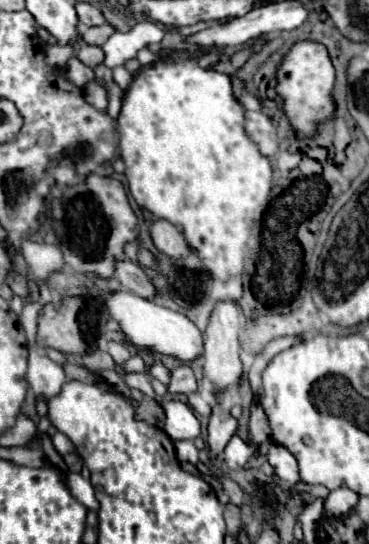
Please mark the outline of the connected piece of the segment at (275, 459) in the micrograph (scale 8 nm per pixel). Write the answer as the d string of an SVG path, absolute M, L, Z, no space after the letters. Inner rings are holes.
M272 443L270 445L270 451L268 451L268 463L274 467L276 475L290 483L290 485L296 485L300 481L300 475L298 475L298 463L294 459L294 455L282 447L282 445L276 445Z

